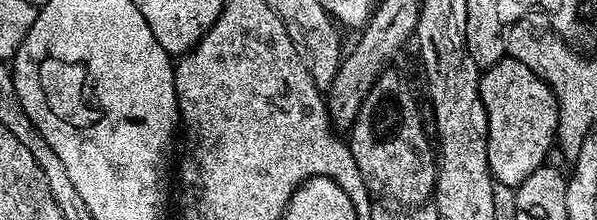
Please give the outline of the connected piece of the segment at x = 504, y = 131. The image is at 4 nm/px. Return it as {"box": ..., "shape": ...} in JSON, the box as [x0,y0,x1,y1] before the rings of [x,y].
{"box":[480,58,558,190],"shape":[[[511,58],[483,69],[480,97],[488,115],[488,165],[493,181],[515,190],[534,170],[545,167],[548,151],[557,143],[558,102],[552,87],[530,66]]]}

